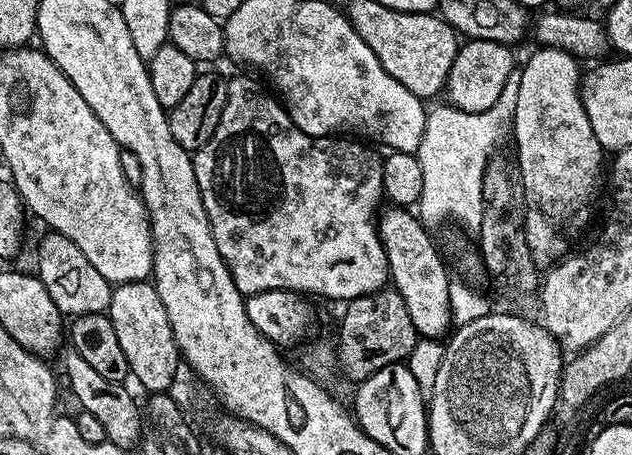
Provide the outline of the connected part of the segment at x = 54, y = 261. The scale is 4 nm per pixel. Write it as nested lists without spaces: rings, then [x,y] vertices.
[[[47,232],[44,235],[39,242],[37,276],[45,284],[45,292],[49,292],[49,296],[53,296],[53,304],[57,304],[57,308],[64,316],[70,316],[72,319],[90,314],[106,314],[111,303],[112,283],[107,282],[105,276],[101,276],[101,272],[97,272],[97,268],[93,268],[93,264],[89,264],[89,260],[85,260],[85,252],[81,252],[81,248],[77,248],[77,244],[73,244],[73,240],[69,240],[69,236],[61,236],[54,232]]]

